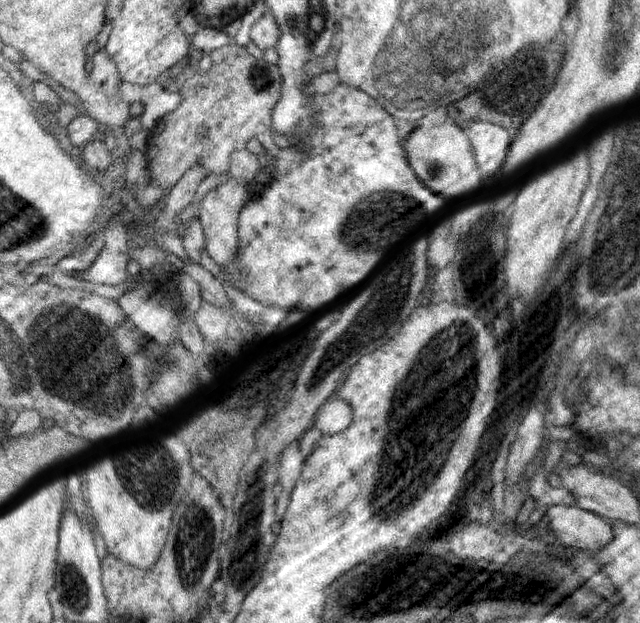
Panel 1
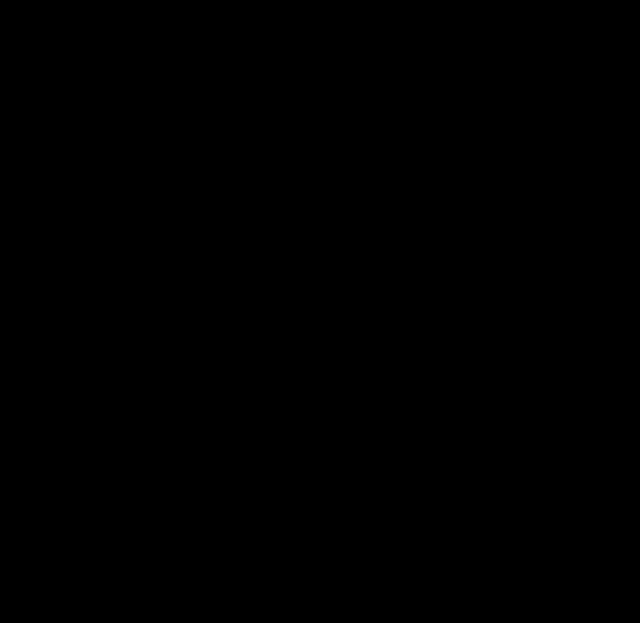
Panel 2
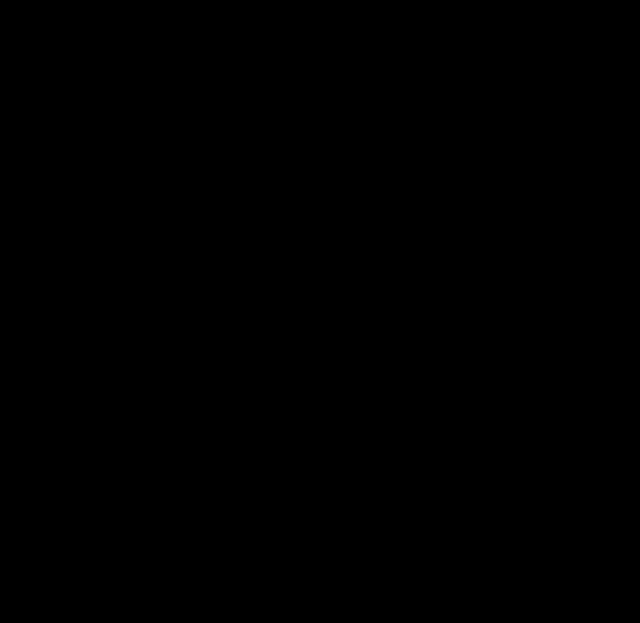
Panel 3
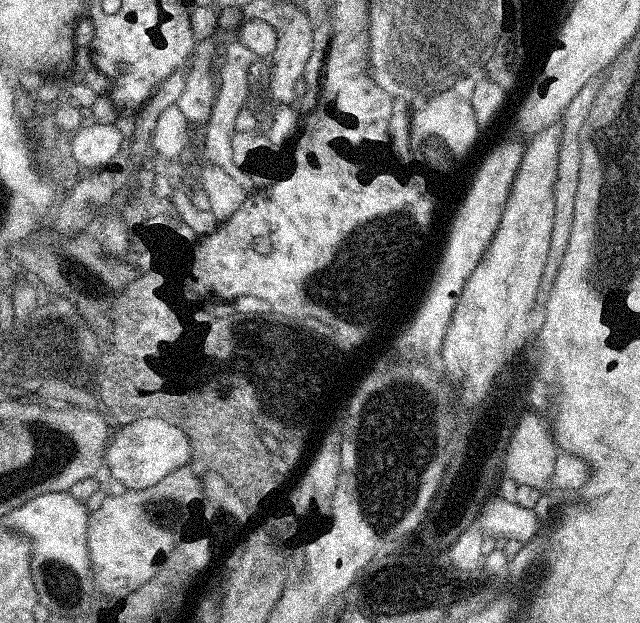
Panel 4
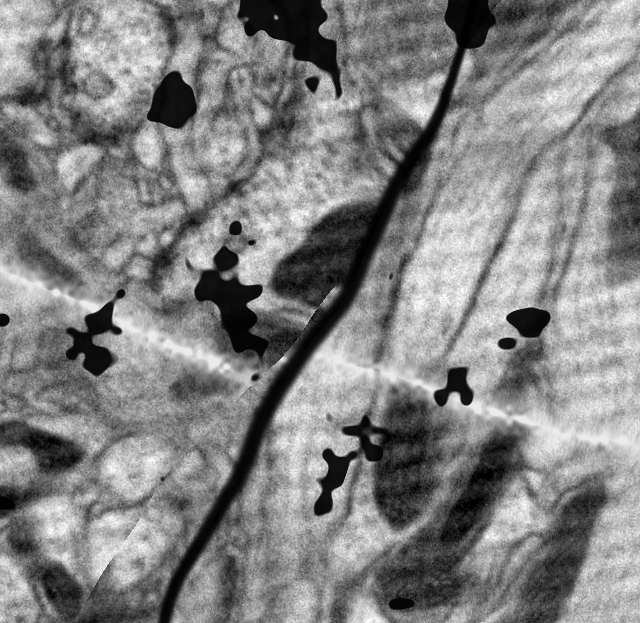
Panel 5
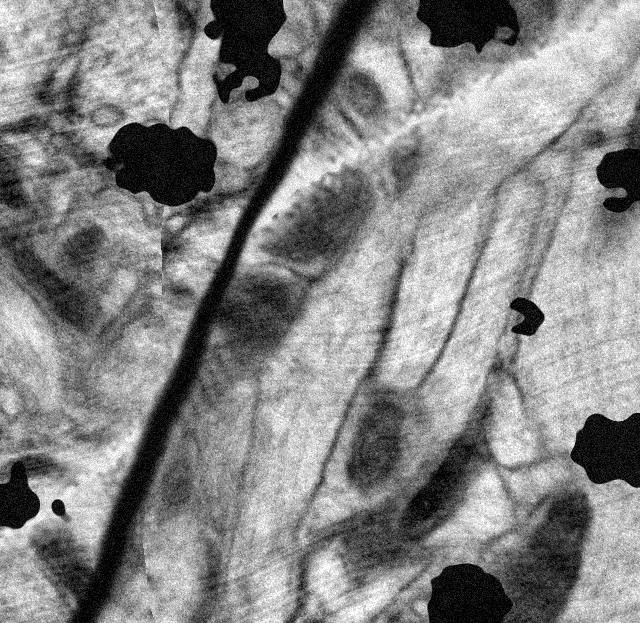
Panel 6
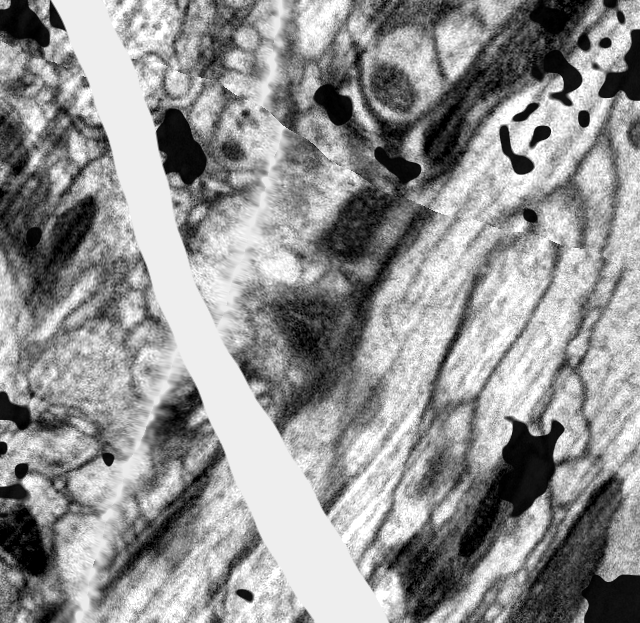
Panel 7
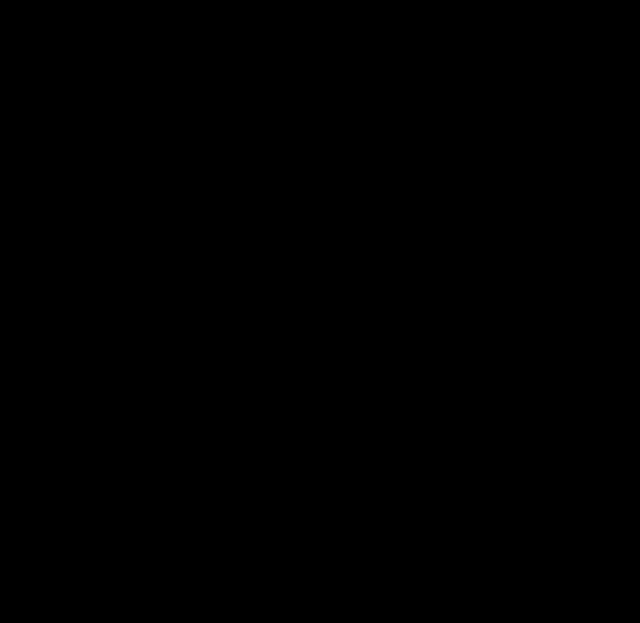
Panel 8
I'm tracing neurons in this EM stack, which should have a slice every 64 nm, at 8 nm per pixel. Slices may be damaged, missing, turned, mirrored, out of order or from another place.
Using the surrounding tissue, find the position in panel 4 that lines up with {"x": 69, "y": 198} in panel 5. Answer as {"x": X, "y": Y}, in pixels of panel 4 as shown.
{"x": 84, "y": 185}

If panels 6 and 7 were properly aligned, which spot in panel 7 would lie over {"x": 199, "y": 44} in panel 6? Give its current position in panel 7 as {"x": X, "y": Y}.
{"x": 192, "y": 14}

